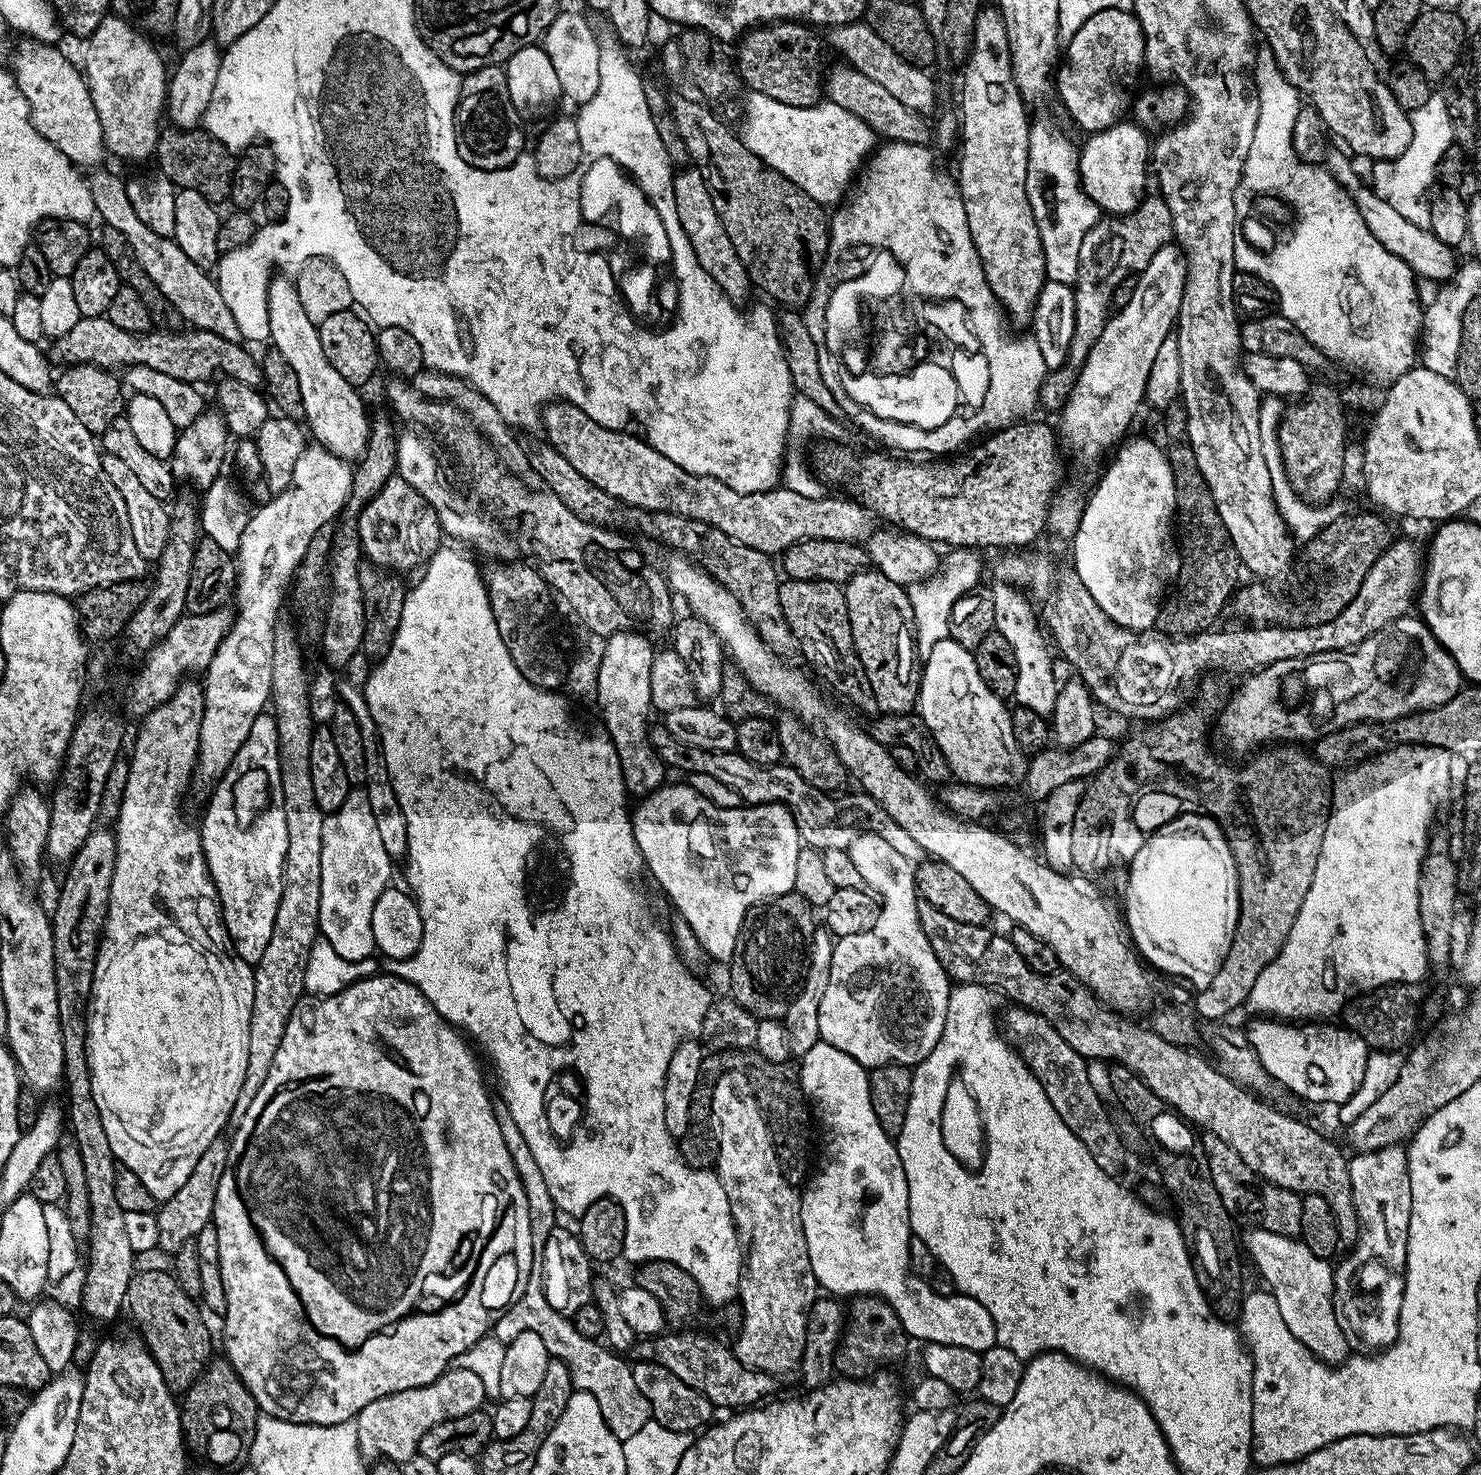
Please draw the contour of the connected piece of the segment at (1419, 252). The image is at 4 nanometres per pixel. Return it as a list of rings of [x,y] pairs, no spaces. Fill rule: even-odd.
[[[1336,148],[1329,149],[1324,166],[1332,177],[1350,193],[1351,198],[1358,212],[1362,215],[1362,220],[1366,223],[1366,228],[1374,234],[1378,242],[1386,247],[1390,253],[1398,258],[1402,258],[1413,270],[1413,273],[1424,280],[1432,280],[1435,282],[1446,282],[1455,276],[1458,267],[1458,259],[1456,260],[1453,247],[1442,242],[1431,229],[1420,228],[1416,224],[1405,219],[1392,205],[1386,200],[1382,200],[1372,187],[1365,184],[1365,181],[1359,178],[1358,174],[1352,170],[1352,159]]]

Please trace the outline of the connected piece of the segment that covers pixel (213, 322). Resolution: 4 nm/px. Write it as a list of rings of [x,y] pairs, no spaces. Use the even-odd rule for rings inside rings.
[[[93,171],[90,176],[90,187],[96,207],[95,215],[101,216],[101,221],[105,225],[118,230],[126,238],[133,248],[133,254],[142,264],[143,270],[146,270],[146,274],[150,276],[155,286],[158,286],[158,290],[165,295],[165,298],[173,303],[174,309],[181,314],[185,325],[202,332],[213,332],[227,340],[239,341],[241,334],[238,330],[238,322],[234,322],[234,314],[230,314],[230,308],[226,306],[226,298],[222,298],[220,284],[212,281],[205,269],[190,262],[190,258],[182,254],[173,237],[160,237],[150,226],[143,224],[130,204],[123,179],[119,180],[112,172],[100,171]]]

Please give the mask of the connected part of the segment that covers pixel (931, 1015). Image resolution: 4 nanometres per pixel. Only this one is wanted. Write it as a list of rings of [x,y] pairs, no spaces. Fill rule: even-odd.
[[[873,832],[860,833],[846,851],[851,862],[857,867],[858,874],[862,875],[865,887],[879,897],[881,903],[888,904],[888,908],[880,908],[876,925],[869,932],[863,933],[862,938],[840,938],[833,943],[832,957],[830,958],[830,978],[826,982],[826,990],[822,994],[822,1002],[818,1006],[820,1039],[830,1046],[838,1046],[838,1050],[850,1054],[850,1058],[854,1058],[854,1062],[858,1062],[863,1068],[869,1070],[883,1064],[915,1066],[928,1057],[930,1050],[934,1050],[938,1038],[942,1038],[942,1030],[946,1022],[948,996],[952,993],[953,985],[950,983],[950,977],[944,973],[944,967],[938,962],[938,958],[934,958],[934,950],[930,950],[930,942],[926,942],[926,934],[922,934],[922,926],[918,922],[918,910],[916,909],[918,893],[916,891],[915,867],[904,859],[898,850],[894,850],[894,846],[890,846],[890,842],[884,838],[878,838]]]

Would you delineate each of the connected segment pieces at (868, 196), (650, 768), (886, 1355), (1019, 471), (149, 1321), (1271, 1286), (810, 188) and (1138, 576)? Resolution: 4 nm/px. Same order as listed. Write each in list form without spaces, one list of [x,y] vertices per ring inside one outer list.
[[[889,141],[867,157],[855,181],[854,191],[847,197],[848,204],[836,213],[831,213],[828,253],[815,280],[824,280],[824,288],[828,288],[828,295],[832,296],[840,281],[839,275],[837,276],[840,260],[846,259],[855,248],[886,250],[905,271],[907,287],[913,288],[918,295],[925,296],[925,301],[953,301],[961,304],[968,314],[980,319],[978,328],[981,333],[996,332],[1000,328],[1000,320],[1002,321],[1002,309],[986,282],[982,262],[974,250],[970,226],[966,222],[966,206],[960,197],[960,185],[953,177],[951,179],[936,168],[929,150],[927,145]]]
[[[615,632],[614,635],[607,637],[603,641],[604,649],[599,649],[598,655],[598,676],[597,676],[597,696],[595,707],[600,707],[600,716],[604,719],[603,731],[616,748],[618,762],[622,770],[624,779],[624,790],[629,797],[643,798],[650,795],[654,790],[658,790],[666,783],[666,765],[660,760],[655,750],[648,740],[650,718],[647,712],[653,711],[652,707],[652,658],[654,647],[647,635],[639,632]]]
[[[857,1296],[847,1305],[844,1334],[840,1338],[838,1364],[845,1368],[852,1378],[868,1378],[883,1364],[892,1364],[908,1352],[910,1337],[904,1331],[898,1314],[878,1296]]]
[[[1015,422],[1007,426],[1001,427],[999,430],[993,431],[991,435],[989,435],[992,437],[990,437],[989,440],[985,442],[985,444],[977,443],[975,445],[975,447],[977,446],[977,448],[973,450],[972,456],[957,455],[955,458],[952,458],[952,459],[957,458],[957,460],[952,460],[949,462],[949,464],[911,464],[911,462],[908,461],[911,459],[908,458],[897,458],[895,455],[885,454],[883,451],[880,451],[881,453],[872,452],[869,454],[869,456],[862,457],[861,460],[858,461],[856,464],[856,473],[854,473],[852,476],[852,488],[854,491],[856,491],[856,494],[854,494],[855,499],[859,501],[859,503],[862,504],[865,508],[872,511],[874,516],[876,518],[879,518],[881,521],[882,519],[889,520],[890,523],[897,524],[897,526],[900,527],[897,529],[903,530],[905,533],[914,536],[920,536],[922,537],[923,540],[929,541],[936,546],[941,546],[940,544],[949,544],[947,547],[952,550],[981,550],[980,548],[1000,548],[998,550],[1024,550],[1026,549],[1024,547],[1026,547],[1027,544],[1032,544],[1035,542],[1036,539],[1039,538],[1040,535],[1042,537],[1045,535],[1046,529],[1048,527],[1048,511],[1050,510],[1050,506],[1052,505],[1053,500],[1055,500],[1058,495],[1058,489],[1061,487],[1060,464],[1058,461],[1056,461],[1056,444],[1058,445],[1058,436],[1057,433],[1054,431],[1053,425],[1051,428],[1051,426],[1048,424],[1024,424],[1024,423],[1028,423],[1028,422]]]
[[[147,1271],[133,1275],[128,1287],[126,1312],[140,1327],[139,1339],[146,1351],[156,1359],[168,1389],[174,1394],[187,1392],[214,1356],[212,1332],[204,1321],[205,1313],[201,1305],[188,1296],[182,1286],[178,1286],[171,1271]]]
[[[1255,1226],[1247,1230],[1249,1232],[1242,1236],[1243,1251],[1244,1248],[1248,1251],[1248,1256],[1256,1263],[1261,1278],[1268,1283],[1265,1284],[1267,1291],[1271,1292],[1278,1302],[1278,1310],[1282,1310],[1282,1322],[1286,1322],[1286,1330],[1290,1330],[1290,1334],[1294,1334],[1294,1338],[1298,1338],[1298,1342],[1302,1342],[1306,1350],[1310,1350],[1325,1364],[1339,1366],[1345,1363],[1349,1359],[1350,1349],[1332,1309],[1333,1265],[1327,1259],[1315,1257],[1300,1238],[1274,1234],[1270,1230],[1262,1230]]]
[[[749,91],[746,96],[744,121],[738,127],[745,146],[823,206],[830,205],[835,196],[843,197],[849,191],[858,169],[865,163],[869,153],[877,147],[878,136],[872,131],[872,127],[862,122],[862,118],[850,114],[850,110],[842,110],[842,106],[837,104],[819,102],[809,108],[799,108],[783,105],[782,102],[776,102],[773,98],[756,92]]]
[[[1132,440],[1115,449],[1116,457],[1087,497],[1080,529],[1070,541],[1071,567],[1078,574],[1098,606],[1120,628],[1144,634],[1156,628],[1156,619],[1170,585],[1180,574],[1180,550],[1174,539],[1176,491],[1165,449],[1152,440]]]

